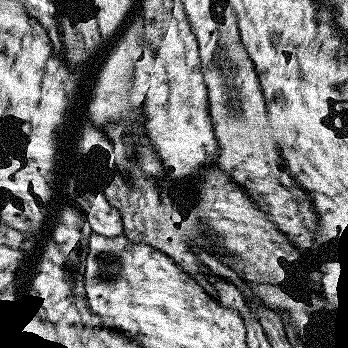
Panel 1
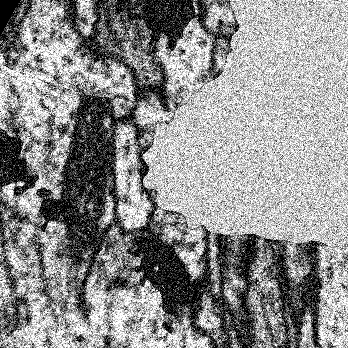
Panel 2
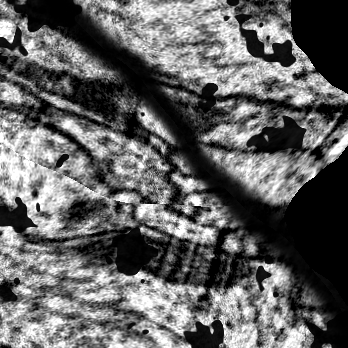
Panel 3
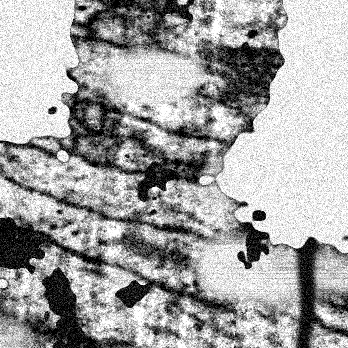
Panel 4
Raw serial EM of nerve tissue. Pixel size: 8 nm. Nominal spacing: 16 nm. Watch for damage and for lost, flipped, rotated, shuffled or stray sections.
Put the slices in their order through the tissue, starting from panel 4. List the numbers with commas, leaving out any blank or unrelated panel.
4, 1, 3, 2

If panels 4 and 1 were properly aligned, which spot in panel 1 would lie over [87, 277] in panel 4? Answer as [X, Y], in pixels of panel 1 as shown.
[251, 7]

